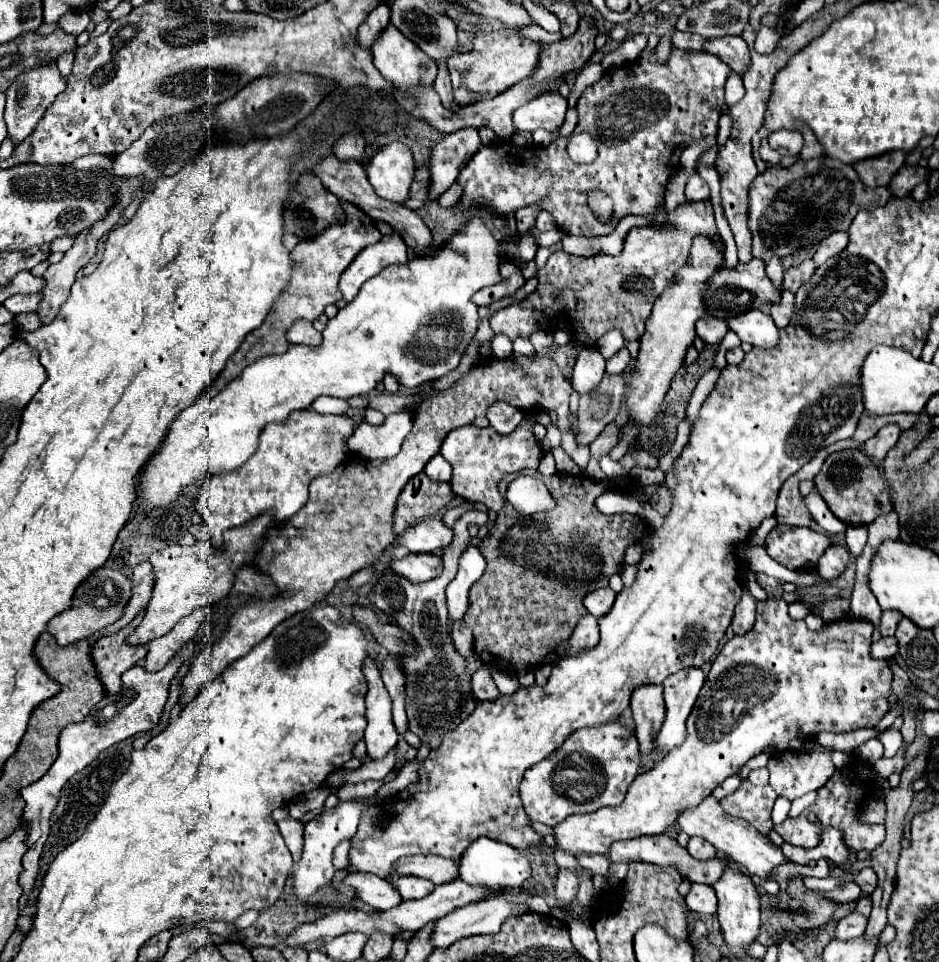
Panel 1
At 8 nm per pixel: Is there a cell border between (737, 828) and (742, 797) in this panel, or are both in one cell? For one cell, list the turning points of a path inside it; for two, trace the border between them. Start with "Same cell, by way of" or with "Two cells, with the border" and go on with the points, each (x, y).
Two cells, with the border (720, 802), (721, 806), (723, 807), (723, 810), (727, 814), (746, 820), (749, 824), (751, 824), (751, 826), (754, 826), (760, 833), (767, 835)

